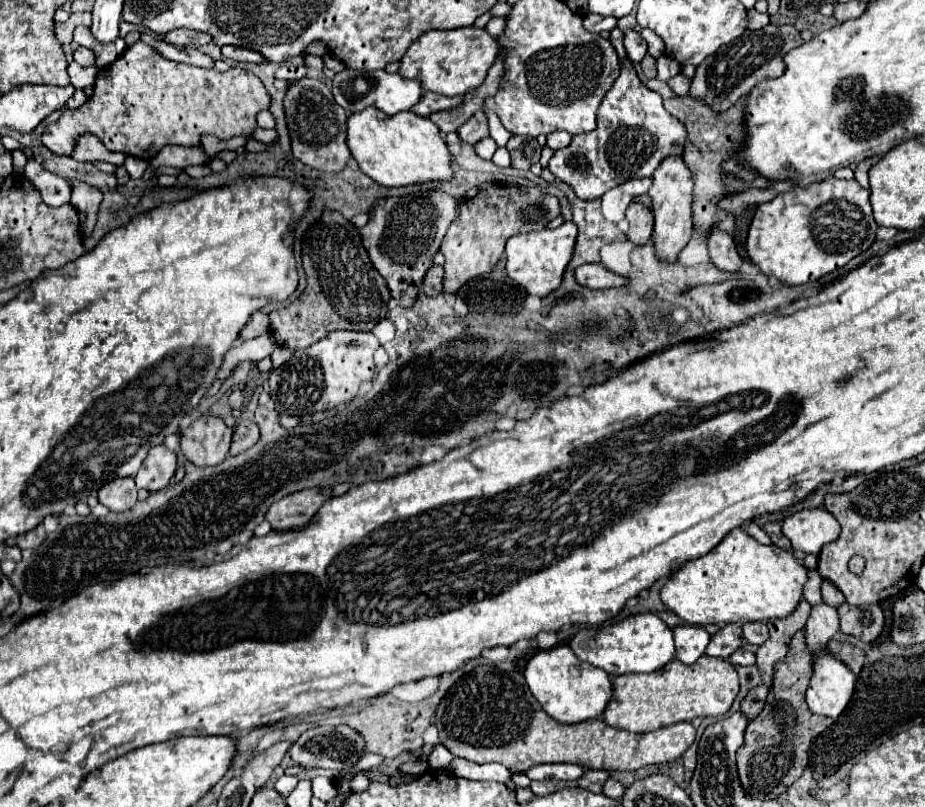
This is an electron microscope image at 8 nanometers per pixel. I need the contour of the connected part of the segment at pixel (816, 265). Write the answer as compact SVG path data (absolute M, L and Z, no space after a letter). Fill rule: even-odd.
M832 176L824 182L816 182L816 186L794 188L778 194L766 204L760 204L748 230L746 252L762 274L774 276L788 286L800 286L820 280L822 276L846 266L860 252L868 250L876 240L876 228L870 208L870 190L862 188L856 180L838 180Z

